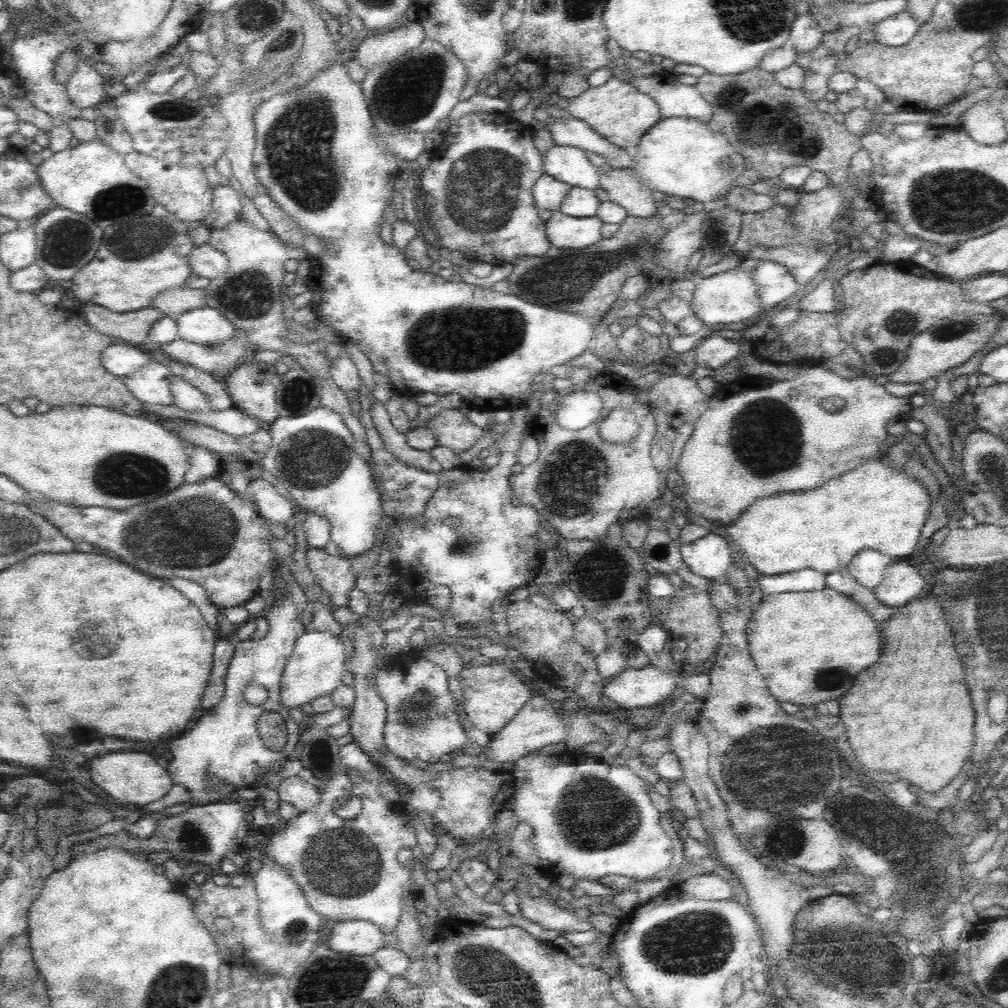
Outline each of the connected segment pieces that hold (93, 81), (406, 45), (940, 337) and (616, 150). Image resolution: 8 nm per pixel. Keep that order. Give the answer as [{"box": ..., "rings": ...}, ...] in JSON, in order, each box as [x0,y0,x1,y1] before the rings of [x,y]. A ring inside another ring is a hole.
[{"box":[65,58,107,109],"rings":[[[83,58],[78,60],[74,74],[65,84],[67,97],[79,109],[94,108],[100,104],[107,96],[103,86],[104,78],[96,69],[88,69]]]},{"box":[356,20,425,68],"rings":[[[402,20],[390,31],[374,34],[366,38],[358,48],[356,56],[358,63],[368,68],[378,67],[378,64],[397,60],[414,48],[418,48],[425,40],[425,31],[416,20]]]},{"box":[889,312,1002,384],"rings":[[[960,312],[950,318],[938,320],[926,332],[912,339],[907,357],[901,366],[889,375],[890,380],[900,384],[921,383],[927,378],[936,378],[948,368],[961,366],[992,340],[992,336],[1000,330],[1000,322],[1002,322],[1002,314],[992,313],[992,316],[984,316],[984,314],[968,314],[967,312]]]},{"box":[546,116,634,169],"rings":[[[550,116],[546,123],[552,139],[558,146],[572,146],[586,152],[595,152],[608,160],[612,168],[623,169],[634,166],[633,157],[626,153],[626,149],[610,143],[578,118],[562,120]]]}]

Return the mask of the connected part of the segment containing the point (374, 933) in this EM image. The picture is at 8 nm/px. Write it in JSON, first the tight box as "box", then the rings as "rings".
{"box":[328,920,385,956],"rings":[[[365,920],[338,921],[328,942],[331,950],[341,954],[373,956],[384,945],[385,933],[376,924]]]}

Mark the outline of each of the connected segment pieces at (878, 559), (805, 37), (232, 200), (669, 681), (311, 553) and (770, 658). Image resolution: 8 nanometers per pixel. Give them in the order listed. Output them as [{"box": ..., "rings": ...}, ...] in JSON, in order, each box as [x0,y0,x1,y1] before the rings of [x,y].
[{"box":[847,550,894,589],"rings":[[[864,550],[847,564],[848,573],[860,586],[876,589],[882,580],[885,568],[894,560],[878,550]]]},{"box":[789,14,824,54],"rings":[[[812,14],[798,15],[791,26],[789,42],[795,47],[798,54],[812,52],[814,48],[821,46],[824,33]]]},{"box":[203,182,243,228],"rings":[[[225,182],[216,185],[212,190],[210,212],[203,220],[209,228],[224,228],[230,222],[240,220],[243,196]]]},{"box":[603,664,709,708],"rings":[[[650,664],[644,668],[627,667],[624,672],[611,678],[611,681],[603,688],[603,692],[622,708],[646,708],[662,702],[676,689],[682,689],[704,699],[705,694],[709,691],[709,677],[704,673],[680,675],[680,672],[662,671]]]},{"box":[305,547,356,608],"rings":[[[314,547],[306,548],[305,557],[314,581],[320,588],[320,595],[326,603],[332,608],[347,606],[348,600],[350,600],[350,592],[356,584],[356,572],[351,571],[350,559],[346,559],[342,555],[330,555],[324,549]]]},{"box":[746,587,880,706],"rings":[[[825,587],[806,592],[784,592],[762,598],[746,626],[748,648],[756,669],[766,679],[766,686],[779,702],[815,706],[829,700],[839,701],[852,686],[858,672],[880,658],[880,632],[870,613],[852,598]]]}]

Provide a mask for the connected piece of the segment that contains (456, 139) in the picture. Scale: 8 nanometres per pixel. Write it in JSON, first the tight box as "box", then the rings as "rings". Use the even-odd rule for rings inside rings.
{"box":[418,112,552,264],"rings":[[[472,112],[452,123],[444,140],[432,150],[429,166],[418,174],[418,190],[434,196],[434,206],[424,222],[431,226],[440,246],[454,254],[464,254],[470,260],[490,264],[511,264],[516,258],[542,256],[552,247],[546,234],[546,223],[538,216],[532,194],[533,184],[544,174],[542,153],[536,148],[530,126],[524,126],[511,116]]]}

